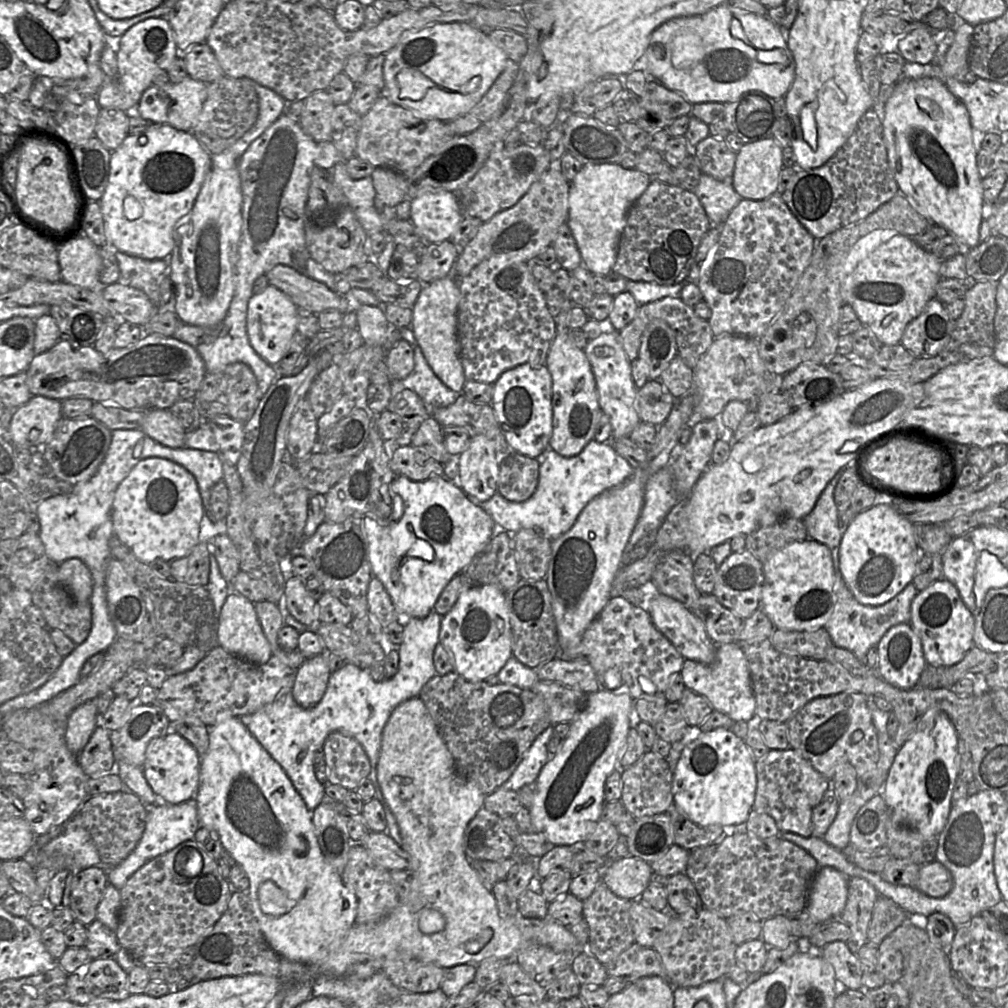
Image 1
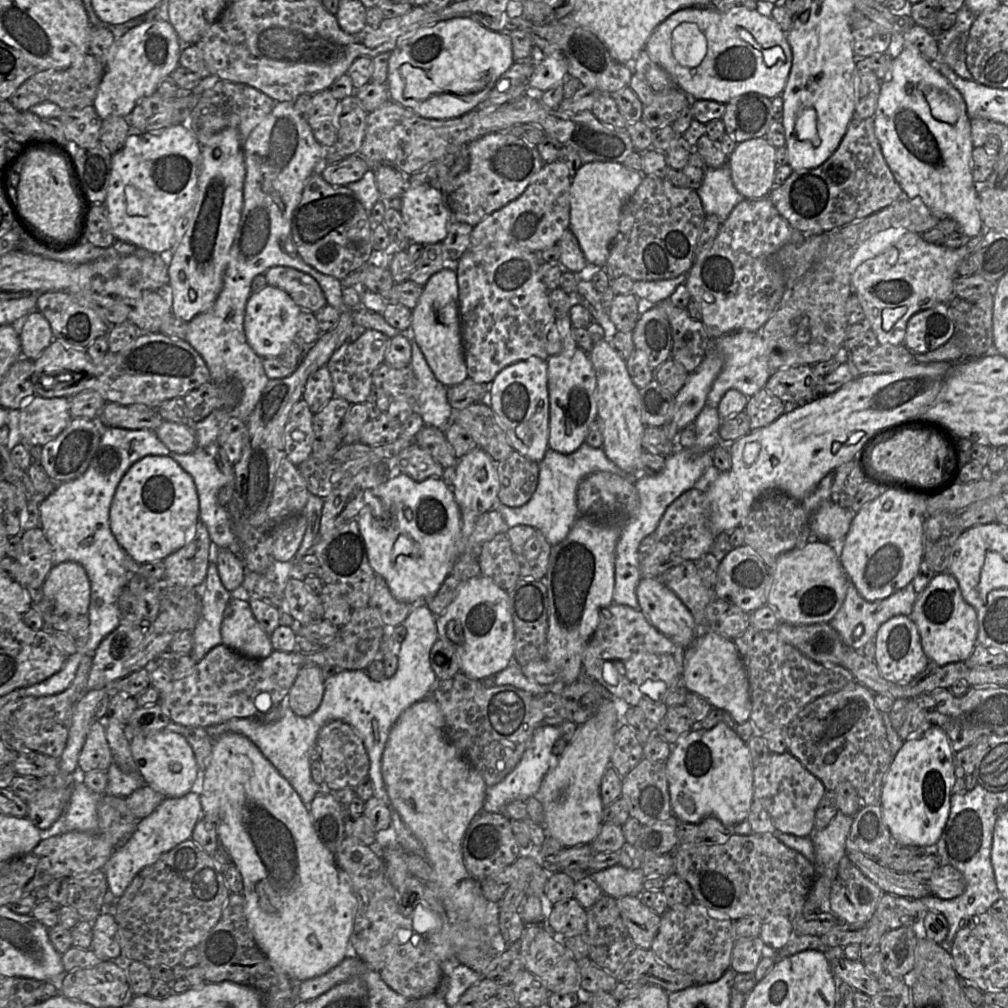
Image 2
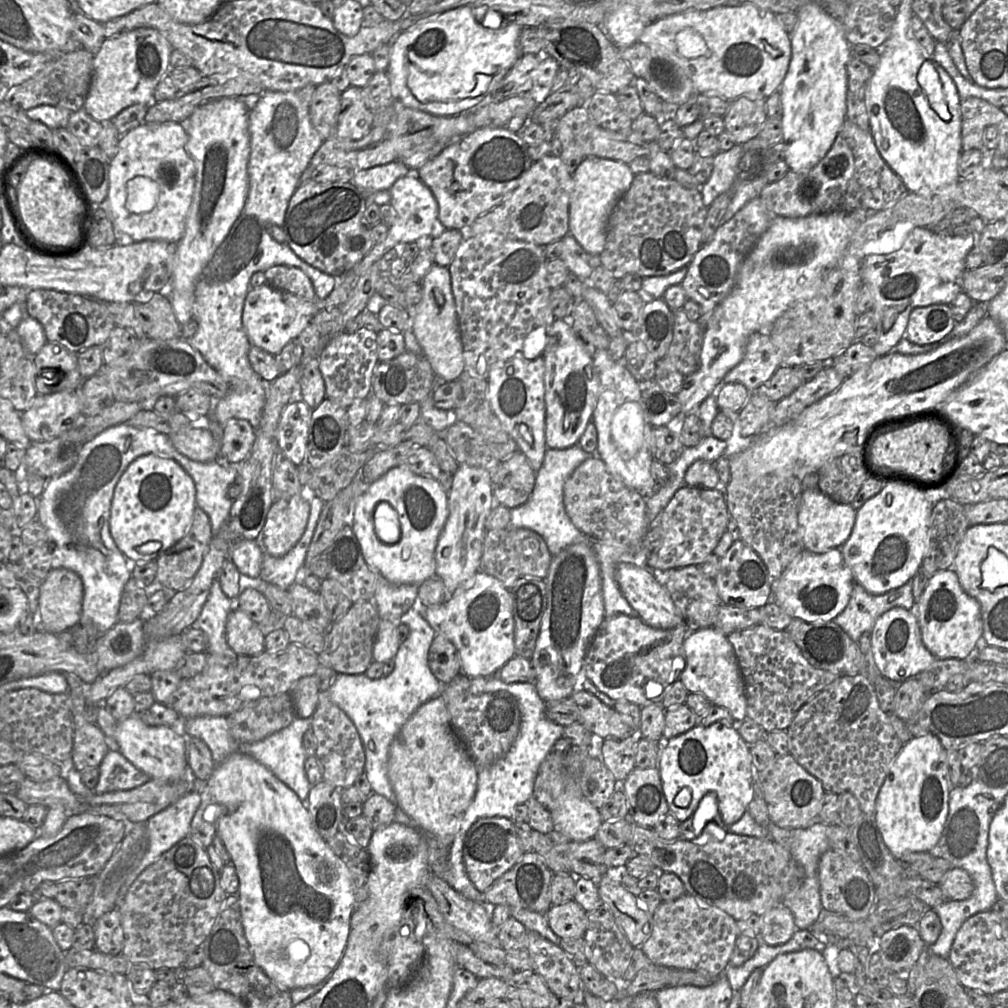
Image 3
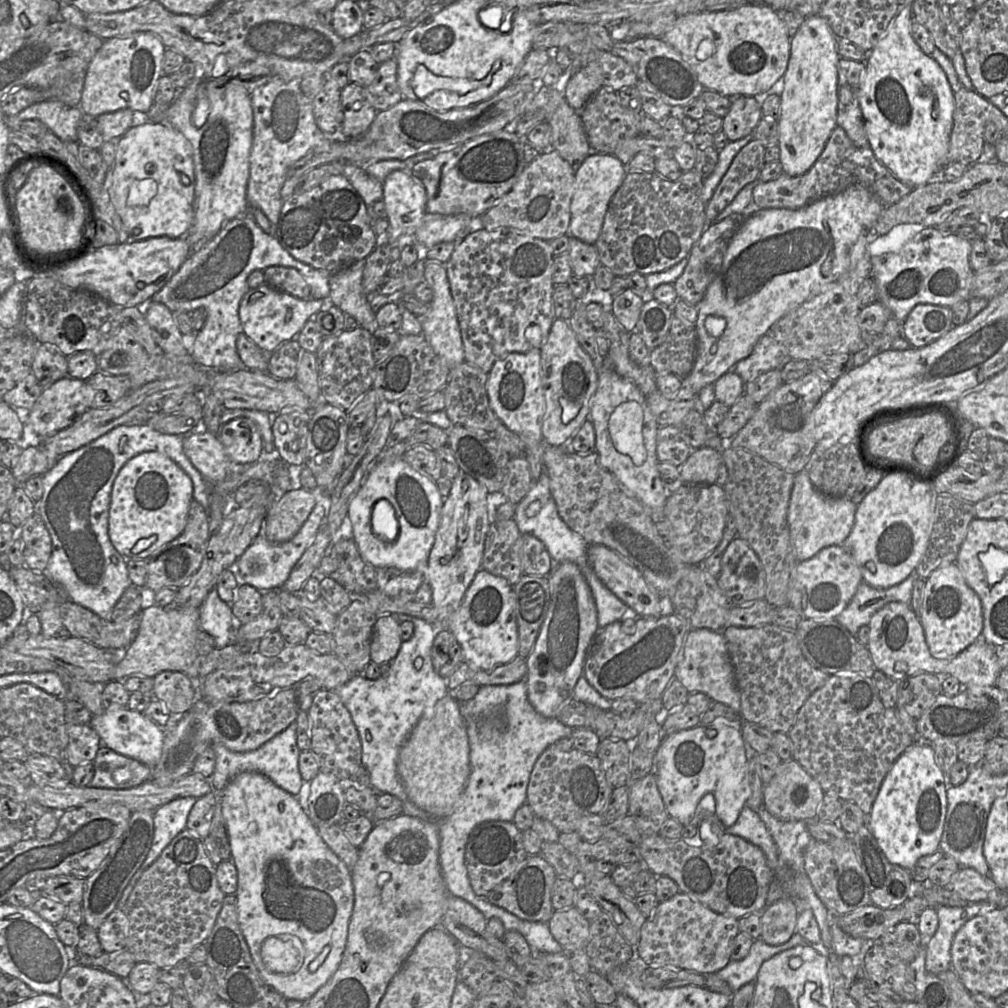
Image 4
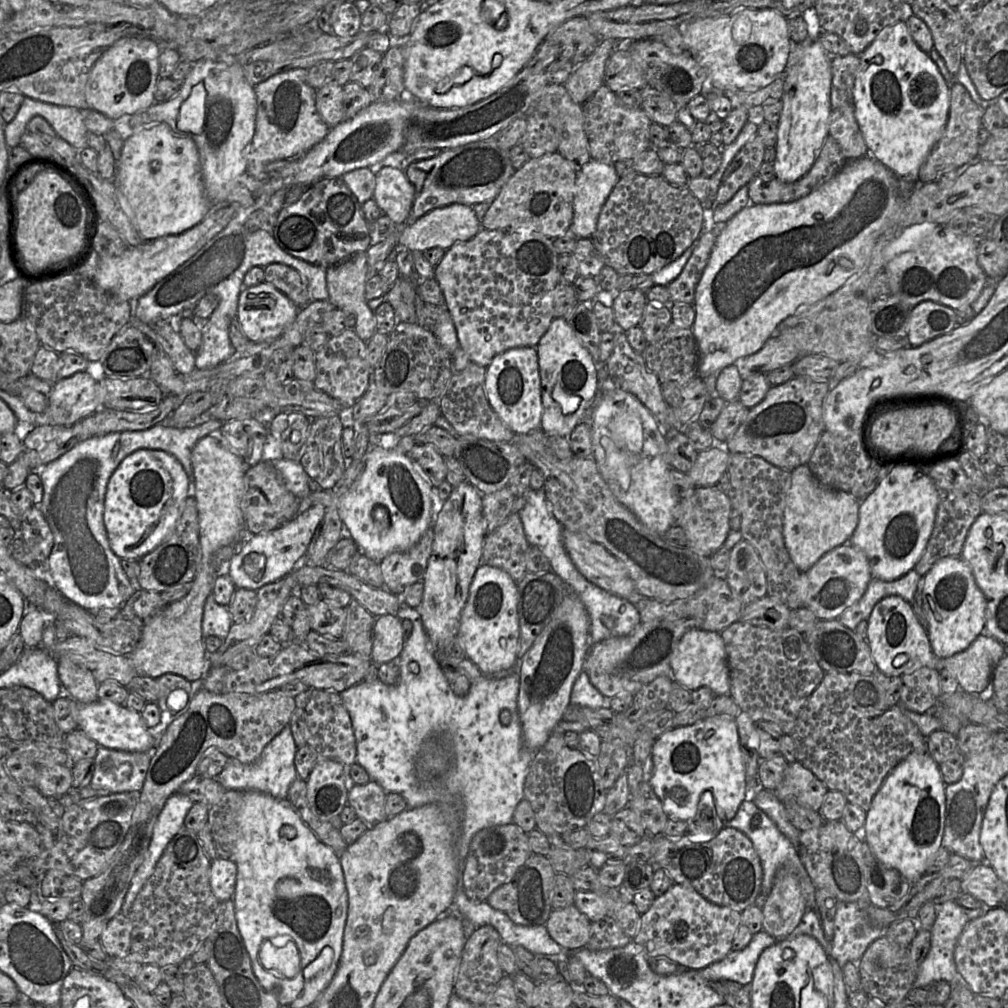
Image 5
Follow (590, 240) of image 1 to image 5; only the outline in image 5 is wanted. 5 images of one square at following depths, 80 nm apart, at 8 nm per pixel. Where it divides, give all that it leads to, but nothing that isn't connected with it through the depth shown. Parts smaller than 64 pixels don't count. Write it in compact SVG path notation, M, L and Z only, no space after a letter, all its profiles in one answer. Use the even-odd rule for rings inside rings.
M591 159L577 172L574 216L570 232L577 238L591 239L603 205L620 180L613 164Z

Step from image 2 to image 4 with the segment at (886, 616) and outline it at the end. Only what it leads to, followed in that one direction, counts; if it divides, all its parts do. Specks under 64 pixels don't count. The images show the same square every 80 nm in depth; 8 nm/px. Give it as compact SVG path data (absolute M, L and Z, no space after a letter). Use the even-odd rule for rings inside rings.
M915 575L885 589L875 588L862 582L854 597L836 618L852 635L856 636L862 626L868 625L872 616L890 602L901 602L910 606Z

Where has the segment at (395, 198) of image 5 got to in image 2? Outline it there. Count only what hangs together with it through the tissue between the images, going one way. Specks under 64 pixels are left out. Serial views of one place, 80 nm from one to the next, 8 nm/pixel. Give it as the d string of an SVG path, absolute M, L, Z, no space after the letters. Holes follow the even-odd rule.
M408 185L400 200L399 212L411 243L441 243L446 238L452 213L441 190L428 185Z

